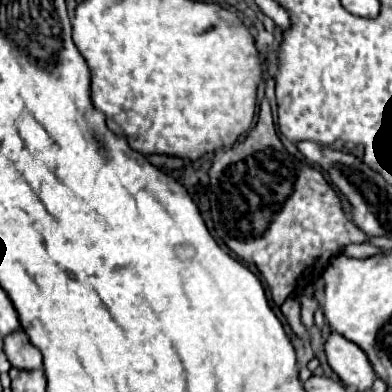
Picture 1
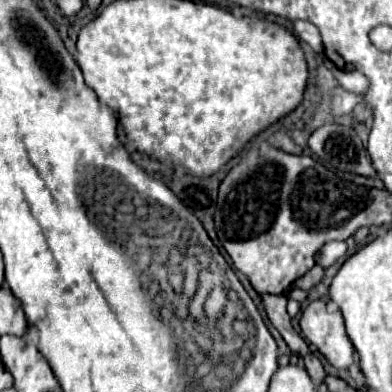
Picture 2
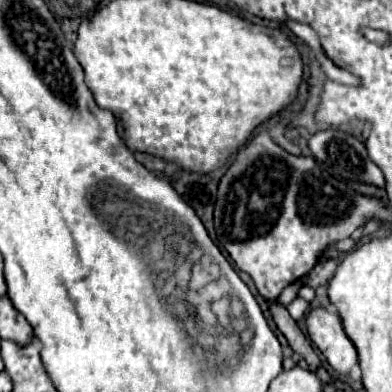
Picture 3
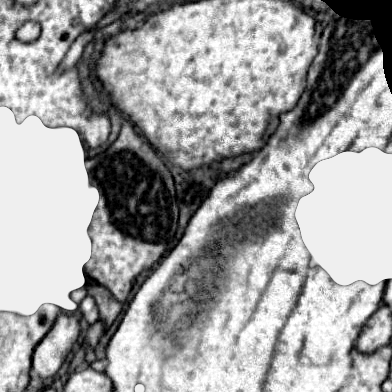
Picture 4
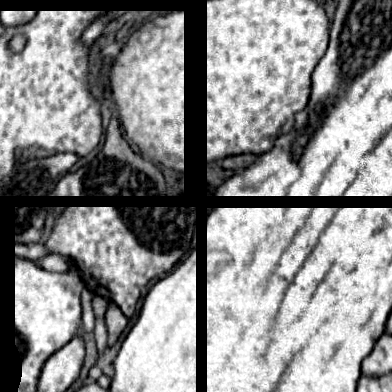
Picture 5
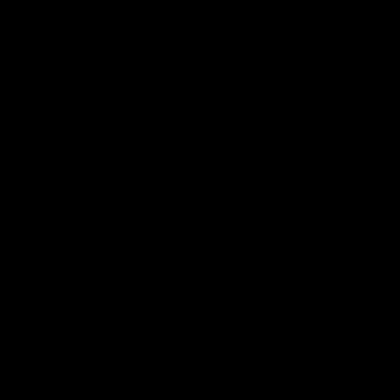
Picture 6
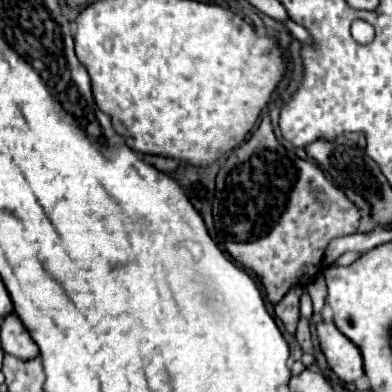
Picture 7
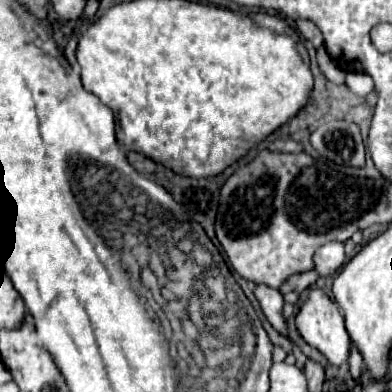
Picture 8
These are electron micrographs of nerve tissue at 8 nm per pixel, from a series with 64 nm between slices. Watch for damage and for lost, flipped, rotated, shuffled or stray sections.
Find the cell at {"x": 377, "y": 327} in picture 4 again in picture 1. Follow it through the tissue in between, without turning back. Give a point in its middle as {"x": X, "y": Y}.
{"x": 23, "y": 356}

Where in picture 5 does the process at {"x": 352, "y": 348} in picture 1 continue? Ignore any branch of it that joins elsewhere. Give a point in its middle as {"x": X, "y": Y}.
{"x": 60, "y": 371}

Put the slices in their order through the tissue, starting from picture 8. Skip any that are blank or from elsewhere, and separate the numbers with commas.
8, 2, 3, 4, 7, 5, 1

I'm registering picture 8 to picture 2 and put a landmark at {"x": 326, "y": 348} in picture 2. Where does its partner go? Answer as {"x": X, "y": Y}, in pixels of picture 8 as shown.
{"x": 326, "y": 348}

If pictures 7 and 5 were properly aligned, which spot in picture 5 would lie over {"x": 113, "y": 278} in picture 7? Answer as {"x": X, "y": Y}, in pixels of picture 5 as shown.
{"x": 289, "y": 289}

